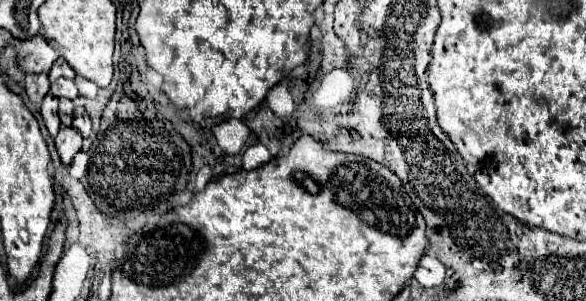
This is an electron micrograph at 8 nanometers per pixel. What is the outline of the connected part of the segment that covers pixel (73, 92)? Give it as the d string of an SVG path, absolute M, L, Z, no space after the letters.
M58 79L56 83L52 83L50 93L54 93L56 97L66 97L66 99L76 99L78 97L78 87L74 79Z

